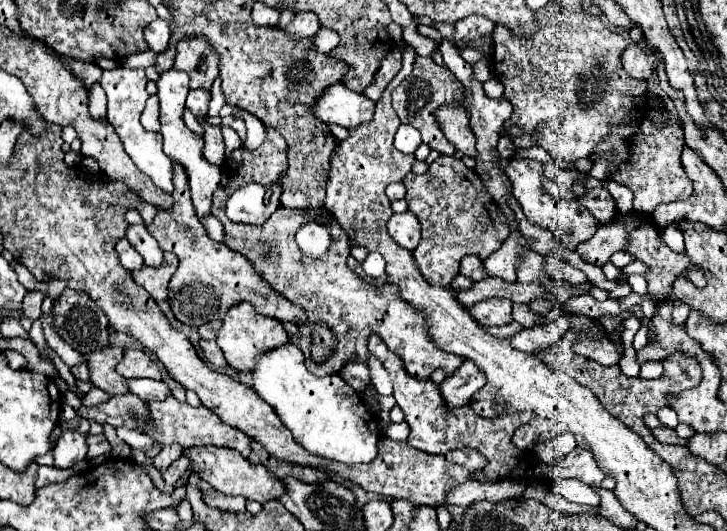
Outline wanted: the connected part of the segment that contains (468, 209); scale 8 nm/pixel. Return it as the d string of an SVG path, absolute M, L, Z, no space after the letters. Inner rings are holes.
M440 156L430 164L426 174L418 176L410 172L402 182L406 186L404 200L408 210L422 226L422 240L412 254L420 274L432 286L448 288L466 254L488 258L508 238L506 216L498 212L498 206L482 186L480 176L474 170L468 170L462 160Z

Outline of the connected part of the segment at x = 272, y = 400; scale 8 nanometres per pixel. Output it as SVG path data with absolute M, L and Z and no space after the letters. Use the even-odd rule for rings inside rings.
M294 344L260 354L252 378L258 396L278 412L294 440L310 454L342 464L372 462L378 456L378 422L366 410L362 398L358 394L346 396L346 382L338 374L320 378L308 372L304 354Z

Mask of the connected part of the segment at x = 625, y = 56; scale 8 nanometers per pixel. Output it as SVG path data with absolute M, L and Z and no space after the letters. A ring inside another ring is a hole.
M638 44L628 46L622 52L622 68L636 80L648 80L654 74L656 58L650 44L640 48Z

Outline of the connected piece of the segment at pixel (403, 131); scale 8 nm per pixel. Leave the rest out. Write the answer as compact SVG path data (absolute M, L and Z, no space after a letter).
M400 124L396 136L394 136L394 146L396 150L404 152L404 154L414 154L416 148L420 146L420 136L418 136L418 130L412 128L410 124Z

